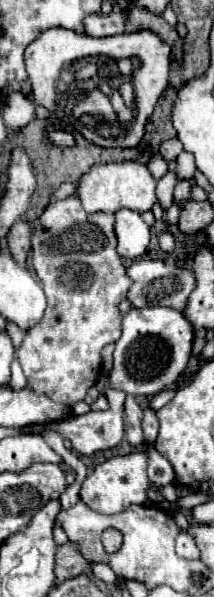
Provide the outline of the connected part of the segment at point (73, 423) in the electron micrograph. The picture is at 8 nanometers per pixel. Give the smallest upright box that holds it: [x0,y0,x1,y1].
[22,388,126,456]

